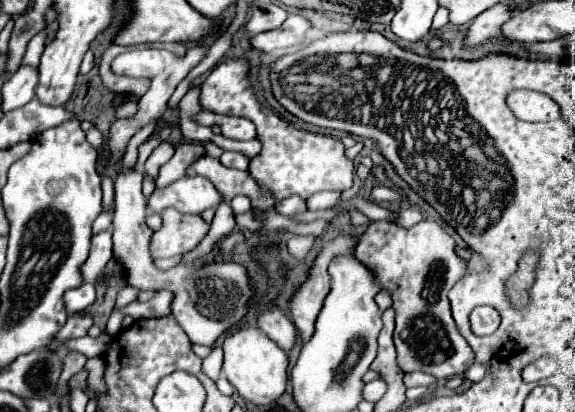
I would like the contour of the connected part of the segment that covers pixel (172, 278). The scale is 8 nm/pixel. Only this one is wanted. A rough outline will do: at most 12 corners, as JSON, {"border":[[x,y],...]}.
{"border":[[143,174],[115,180],[113,256],[125,284],[173,292],[193,344],[213,346],[253,296],[233,262],[153,264]]}

